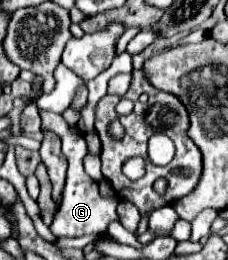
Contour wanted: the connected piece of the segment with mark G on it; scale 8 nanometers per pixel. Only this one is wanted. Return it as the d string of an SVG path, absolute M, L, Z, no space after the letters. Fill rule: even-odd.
M79 136L77 138L77 152L67 152L67 178L65 188L61 194L61 204L57 210L57 224L51 224L51 232L55 236L85 236L85 234L97 234L99 230L107 230L107 224L117 218L117 198L101 198L97 190L97 182L83 170L83 156L87 154L87 144Z

